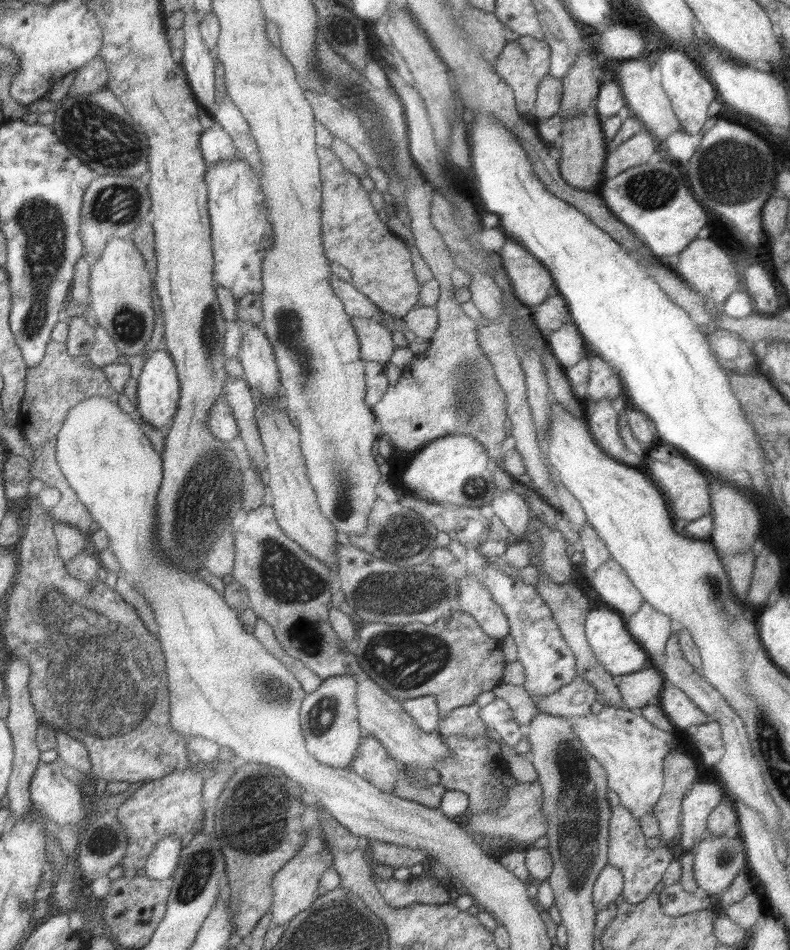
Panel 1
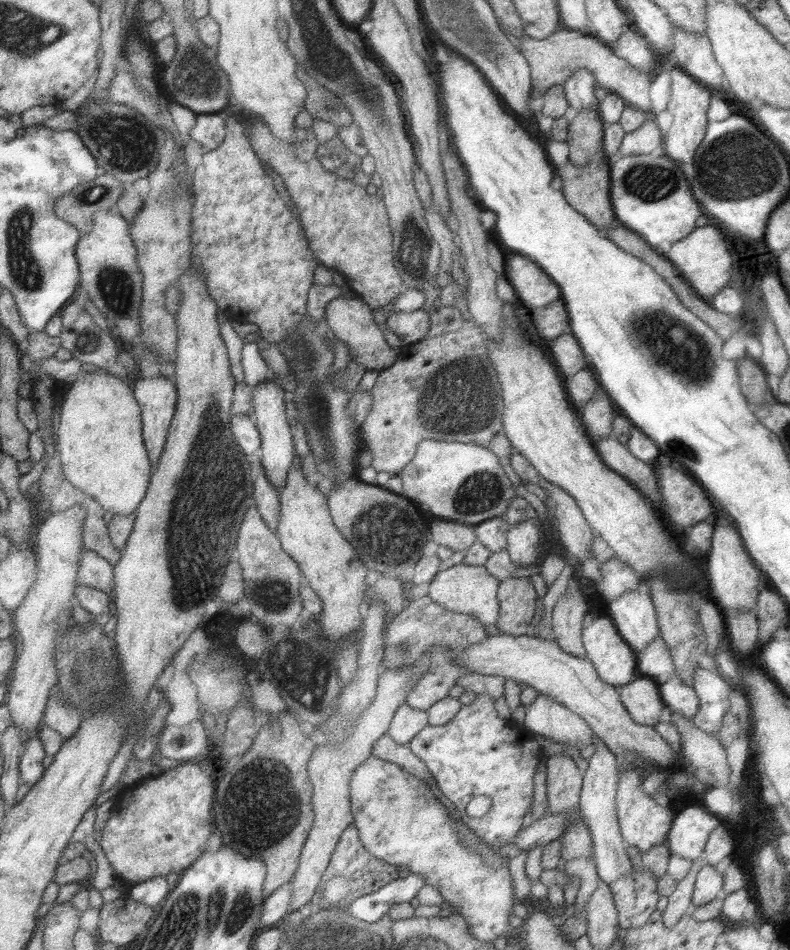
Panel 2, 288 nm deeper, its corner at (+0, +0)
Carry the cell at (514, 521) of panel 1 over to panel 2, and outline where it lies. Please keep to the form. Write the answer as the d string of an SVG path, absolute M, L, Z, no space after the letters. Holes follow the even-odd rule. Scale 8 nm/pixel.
M525 520L515 524L507 532L507 548L509 558L517 566L531 566L539 556L539 530L535 520Z

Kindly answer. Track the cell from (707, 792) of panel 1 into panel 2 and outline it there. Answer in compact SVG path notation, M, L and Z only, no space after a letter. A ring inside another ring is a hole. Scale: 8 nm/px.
M687 806L673 818L667 834L669 852L683 860L695 862L703 854L707 838L717 824L719 820L711 812L703 810L701 806Z

